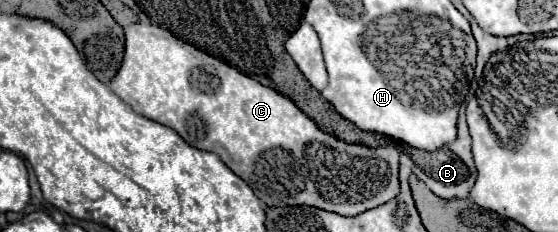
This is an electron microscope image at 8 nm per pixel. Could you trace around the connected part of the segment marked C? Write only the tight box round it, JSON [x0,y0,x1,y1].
[109,24,399,216]

